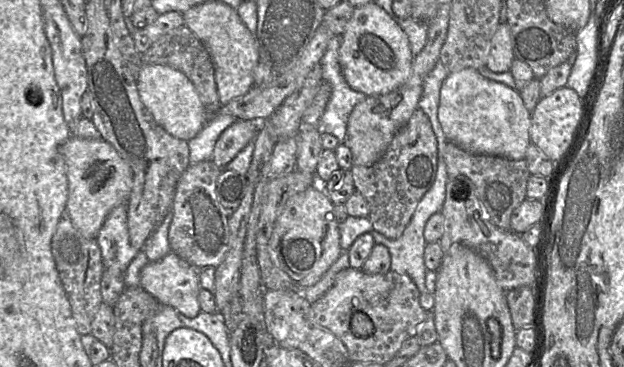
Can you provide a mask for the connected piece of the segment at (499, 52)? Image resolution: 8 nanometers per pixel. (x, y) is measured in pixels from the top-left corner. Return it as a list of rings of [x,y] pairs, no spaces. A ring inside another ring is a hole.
[[[500,23],[491,38],[485,67],[494,73],[508,72],[514,58],[509,25]]]

